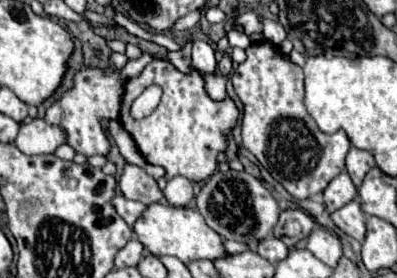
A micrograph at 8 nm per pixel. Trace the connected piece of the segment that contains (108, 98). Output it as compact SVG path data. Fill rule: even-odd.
M87 67L81 69L75 75L75 85L71 91L63 93L57 103L53 103L47 109L45 121L53 127L59 127L67 135L67 143L85 157L91 155L107 155L109 153L109 141L101 127L101 119L113 119L119 117L119 105L121 105L121 81L125 81L119 73L103 75L101 69Z

